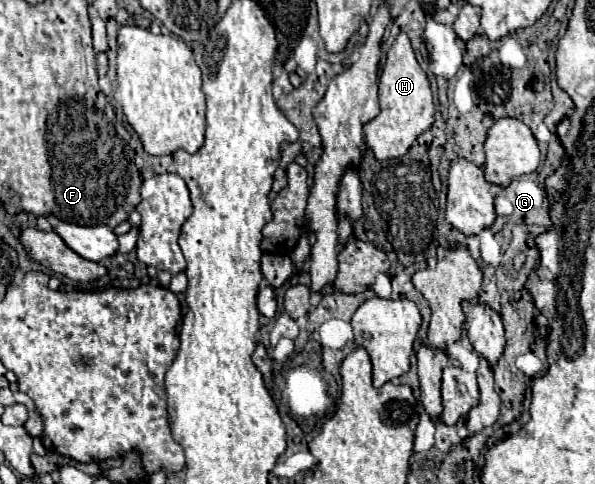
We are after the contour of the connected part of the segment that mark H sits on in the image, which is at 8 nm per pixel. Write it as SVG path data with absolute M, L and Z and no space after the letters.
M400 34L392 44L392 48L388 50L386 64L378 78L378 88L380 88L380 114L364 126L366 146L374 150L374 156L378 160L400 158L404 156L404 152L408 152L414 140L422 132L426 132L434 122L434 102L430 82L426 72L416 62L410 38L406 34Z

